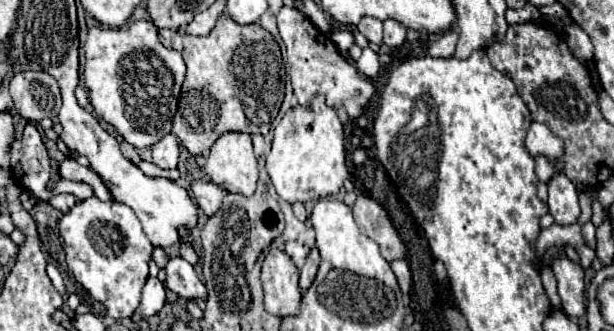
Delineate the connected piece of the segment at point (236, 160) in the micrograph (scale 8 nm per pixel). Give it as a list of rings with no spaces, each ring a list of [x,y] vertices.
[[[227,132],[213,144],[205,172],[211,182],[227,192],[251,196],[257,188],[259,168],[253,154],[251,136],[241,132]]]

